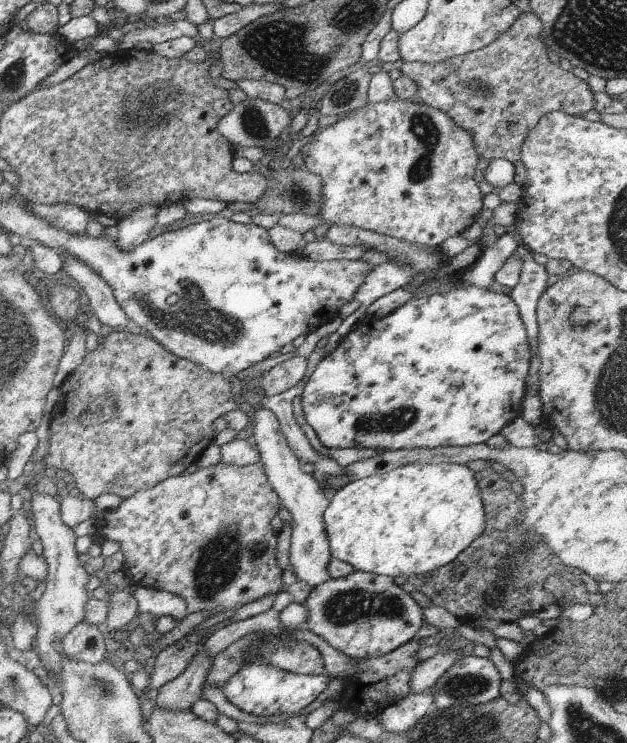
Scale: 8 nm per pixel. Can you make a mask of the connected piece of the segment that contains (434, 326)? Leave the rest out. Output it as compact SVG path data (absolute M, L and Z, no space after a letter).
M466 286L466 288L446 288L443 290L436 290L435 292L430 292L429 294L422 294L421 296L415 297L413 300L408 300L400 308L396 308L392 314L384 316L384 318L367 318L364 321L358 323L357 327L353 329L349 334L342 339L342 342L328 354L326 358L319 361L315 366L315 370L310 374L308 383L302 392L302 410L304 412L304 418L306 422L312 427L318 440L324 447L327 448L354 448L354 446L362 446L362 448L370 448L378 451L382 448L384 451L396 451L396 450L413 450L414 448L445 448L448 446L458 446L466 447L473 446L476 444L483 444L492 438L494 435L498 435L498 432L502 430L506 424L509 424L512 420L519 417L519 408L524 403L525 398L525 385L527 382L527 376L529 375L531 364L531 353L529 351L529 344L527 341L527 335L525 332L524 324L522 318L520 317L518 308L516 304L511 300L508 295L497 294L486 290L486 288L479 288L476 286Z

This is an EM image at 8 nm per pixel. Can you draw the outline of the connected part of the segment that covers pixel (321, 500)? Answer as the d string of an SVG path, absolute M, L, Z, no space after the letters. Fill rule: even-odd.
M258 408L253 425L256 448L260 454L259 460L264 466L266 478L268 478L270 486L274 488L280 504L292 515L289 550L292 571L297 580L302 580L308 589L316 588L330 580L328 572L331 560L330 550L328 550L328 538L324 532L324 518L322 518L329 498L323 494L323 489L314 476L302 471L304 462L294 456L292 448L288 446L288 442L281 432L274 412L268 412L268 408L264 408L264 410Z

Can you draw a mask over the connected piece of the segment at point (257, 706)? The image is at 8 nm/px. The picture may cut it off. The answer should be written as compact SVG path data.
M244 664L221 689L226 699L242 712L270 717L306 708L326 690L330 680L331 677L326 674L300 675L284 672L284 670L268 666L268 664Z

